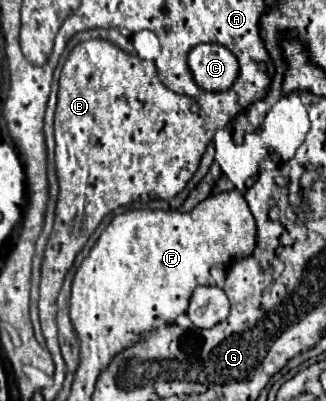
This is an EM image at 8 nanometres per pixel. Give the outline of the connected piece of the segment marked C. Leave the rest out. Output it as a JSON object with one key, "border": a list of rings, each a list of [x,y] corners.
{"border":[[[214,43],[196,45],[188,55],[188,65],[204,91],[228,91],[238,77],[238,59]]]}

